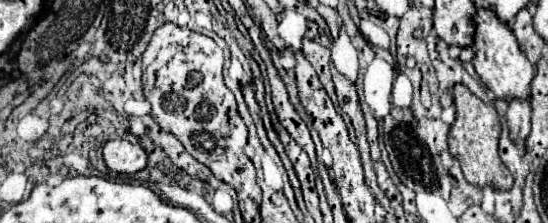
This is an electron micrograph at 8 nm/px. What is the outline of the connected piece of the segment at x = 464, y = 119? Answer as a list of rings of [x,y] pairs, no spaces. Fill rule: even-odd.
[[[462,84],[454,86],[454,106],[456,106],[456,120],[448,134],[448,148],[450,154],[460,162],[466,180],[476,186],[492,186],[500,190],[512,188],[514,178],[498,156],[498,138],[502,128],[496,108],[476,98]]]

